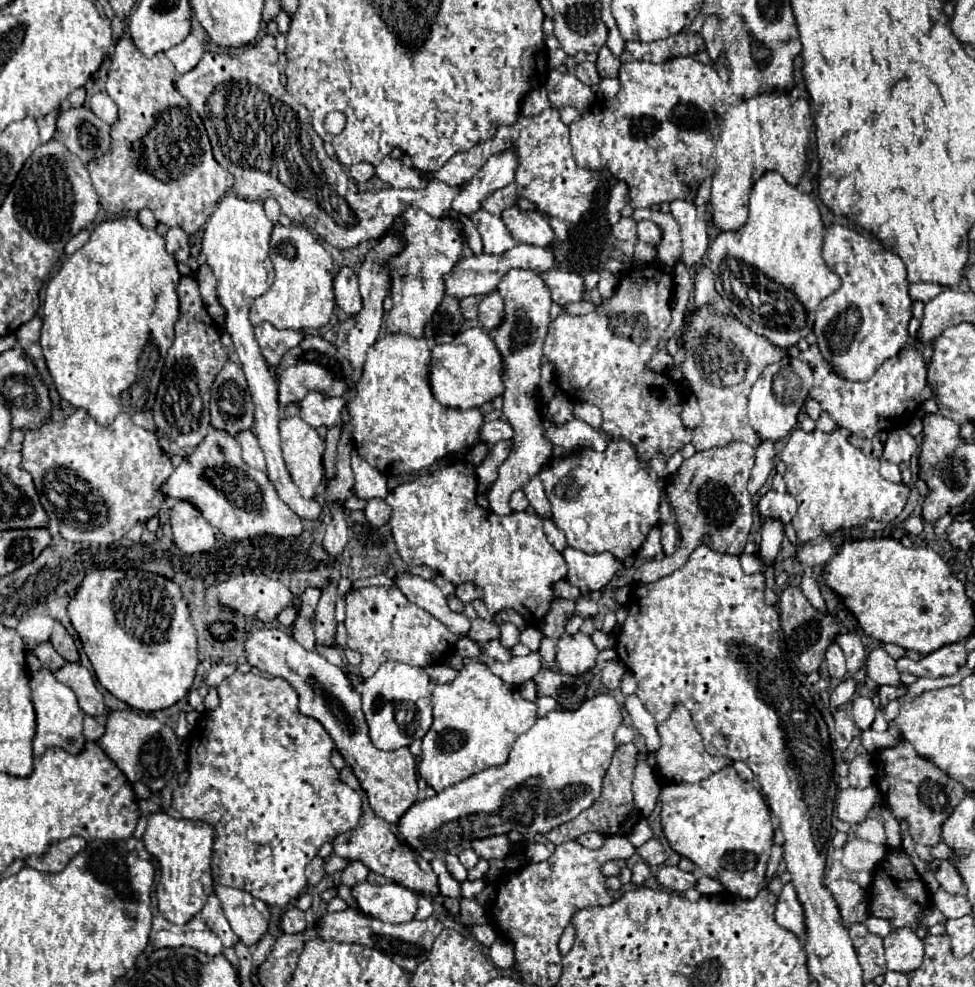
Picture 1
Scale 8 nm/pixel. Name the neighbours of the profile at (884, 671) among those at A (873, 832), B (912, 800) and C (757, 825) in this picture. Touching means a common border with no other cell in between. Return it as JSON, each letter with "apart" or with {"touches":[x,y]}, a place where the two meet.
{"A":"apart","B":"apart","C":"apart"}

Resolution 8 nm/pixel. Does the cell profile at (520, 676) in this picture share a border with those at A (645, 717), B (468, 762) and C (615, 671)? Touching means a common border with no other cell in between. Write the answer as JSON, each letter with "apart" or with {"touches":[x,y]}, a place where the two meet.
{"A":"apart","B":{"touches":[500,677]},"C":"apart"}

